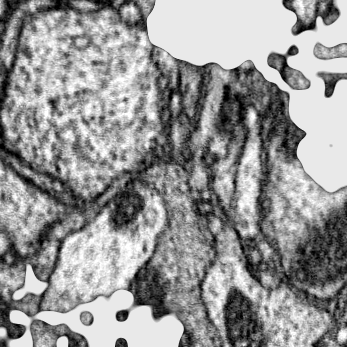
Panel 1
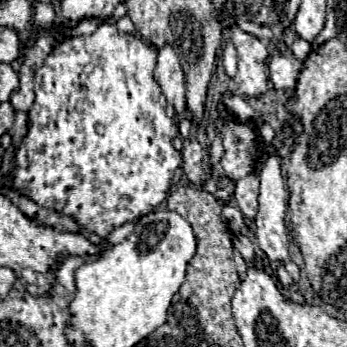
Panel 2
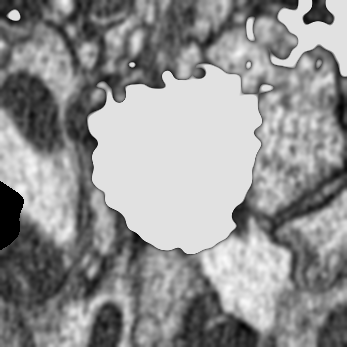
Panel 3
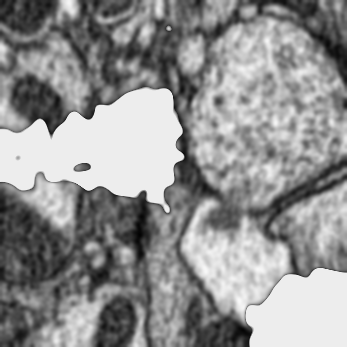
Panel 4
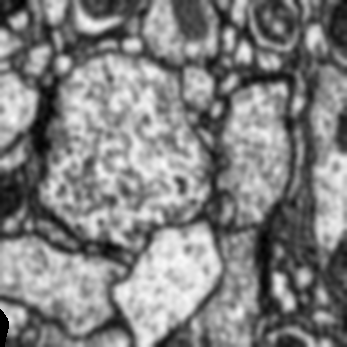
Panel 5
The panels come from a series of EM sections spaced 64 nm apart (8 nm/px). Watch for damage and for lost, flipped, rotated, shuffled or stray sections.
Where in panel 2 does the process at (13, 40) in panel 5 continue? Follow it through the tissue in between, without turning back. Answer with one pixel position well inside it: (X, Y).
(13, 12)

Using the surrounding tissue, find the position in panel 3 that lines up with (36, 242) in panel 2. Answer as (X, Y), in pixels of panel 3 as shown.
(322, 223)

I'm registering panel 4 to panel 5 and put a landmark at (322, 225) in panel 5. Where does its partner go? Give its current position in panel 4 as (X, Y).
(68, 203)

